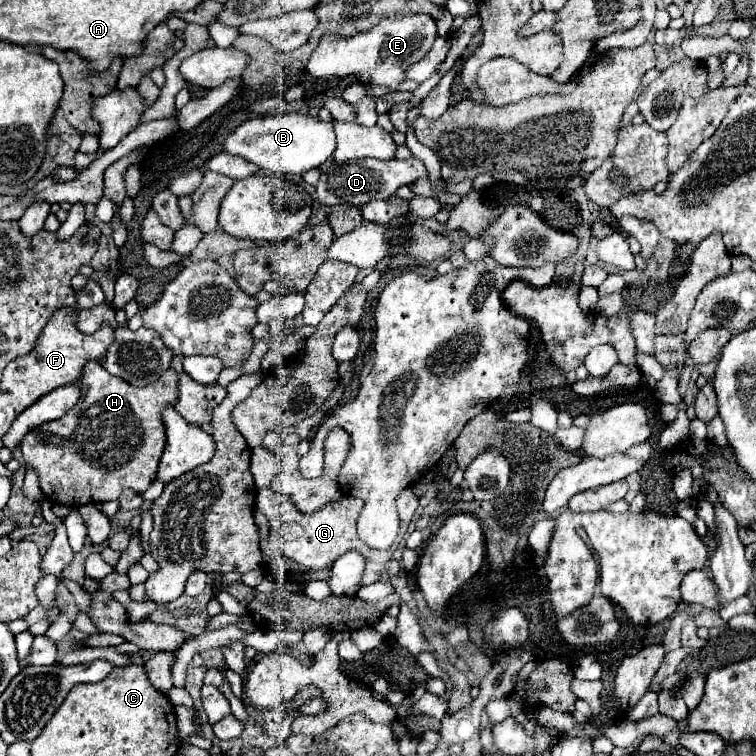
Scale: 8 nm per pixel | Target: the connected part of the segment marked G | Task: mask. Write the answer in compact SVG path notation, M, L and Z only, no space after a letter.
M263 488L263 490L257 490L257 500L255 500L255 506L267 516L269 524L271 524L271 536L269 536L269 546L281 554L285 554L287 558L303 564L305 568L309 570L323 570L323 568L331 568L333 562L345 554L347 550L359 550L367 564L365 564L365 574L361 578L361 586L365 584L373 584L381 578L381 572L386 570L388 563L393 556L393 552L397 550L399 542L403 540L407 528L409 528L409 522L417 510L417 502L419 498L415 496L415 492L411 488L405 488L399 492L395 504L397 504L397 511L399 518L401 518L401 528L399 528L399 534L395 544L385 548L383 550L369 548L367 544L363 544L355 532L355 524L357 524L357 518L359 518L359 512L363 510L365 502L361 498L351 498L351 496L345 496L341 498L339 502L331 502L327 504L325 508L319 508L317 512L311 512L311 514L303 514L287 496L283 494L277 494L273 492L271 488Z

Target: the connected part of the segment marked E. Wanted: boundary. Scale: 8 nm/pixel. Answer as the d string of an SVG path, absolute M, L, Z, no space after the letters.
M399 14L393 18L383 18L371 30L357 32L349 38L341 38L337 34L325 34L309 58L307 70L315 78L355 76L361 82L373 82L395 90L403 82L403 72L429 52L435 38L437 38L437 26L431 16Z

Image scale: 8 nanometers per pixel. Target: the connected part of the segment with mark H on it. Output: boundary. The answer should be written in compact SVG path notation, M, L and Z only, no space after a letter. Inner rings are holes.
M89 360L83 370L83 394L79 404L63 418L43 422L21 440L23 466L39 474L39 486L49 502L77 508L117 500L123 490L147 490L157 476L165 446L159 420L163 404L175 404L177 372L169 368L151 386L135 388L123 378L109 374L101 364ZM77 432L77 434L75 434Z

